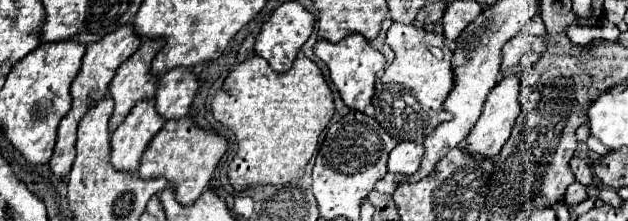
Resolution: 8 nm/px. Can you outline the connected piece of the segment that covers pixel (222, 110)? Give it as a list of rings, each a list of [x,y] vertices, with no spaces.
[[[253,55],[229,73],[223,87],[215,93],[211,101],[211,113],[237,137],[239,149],[229,165],[229,181],[237,191],[243,191],[253,185],[285,185],[303,177],[305,165],[317,149],[319,135],[335,113],[335,105],[321,69],[311,59],[297,57],[289,73],[275,73],[263,57]]]

